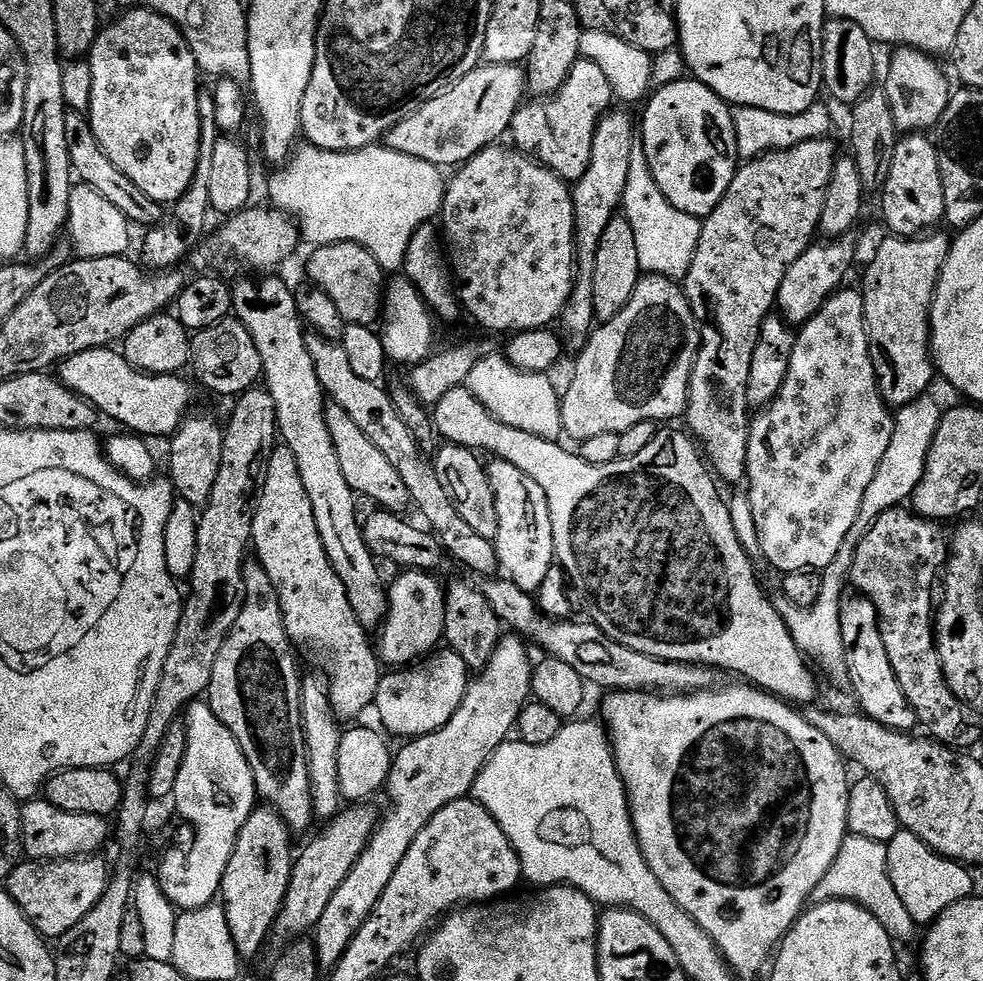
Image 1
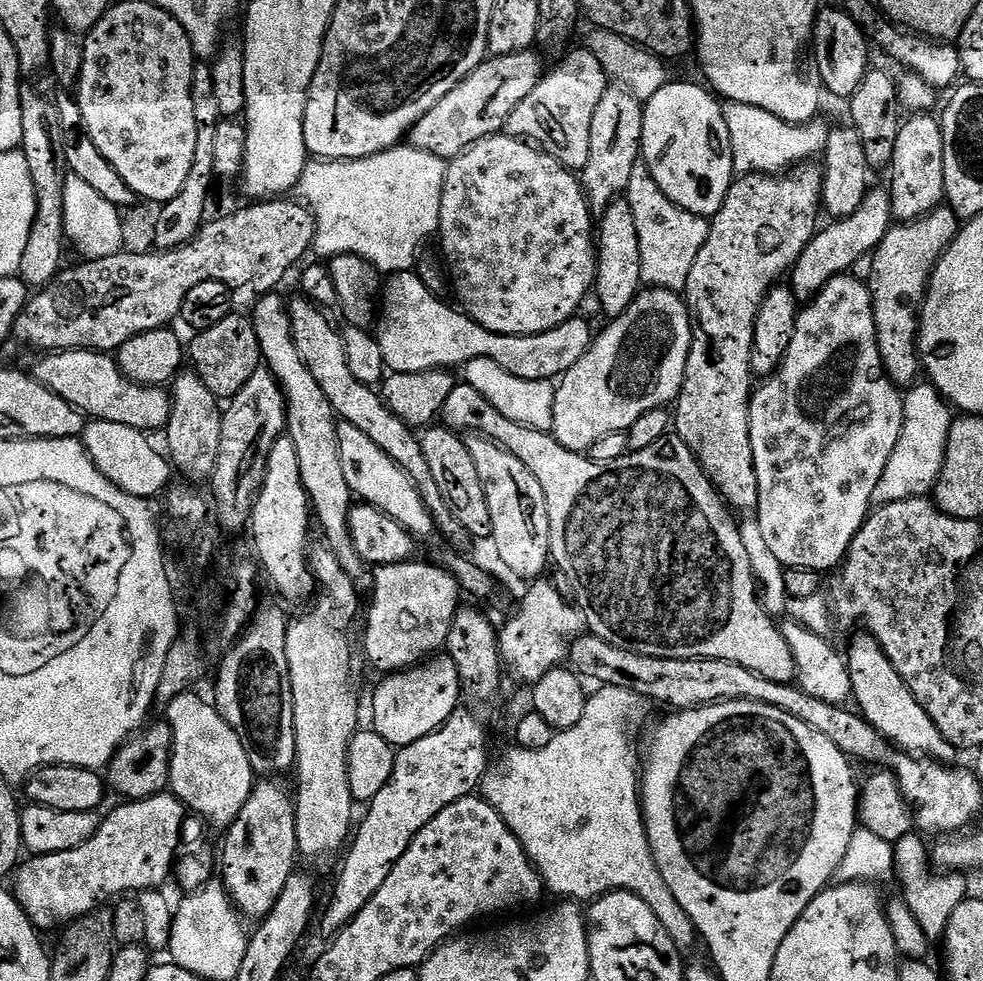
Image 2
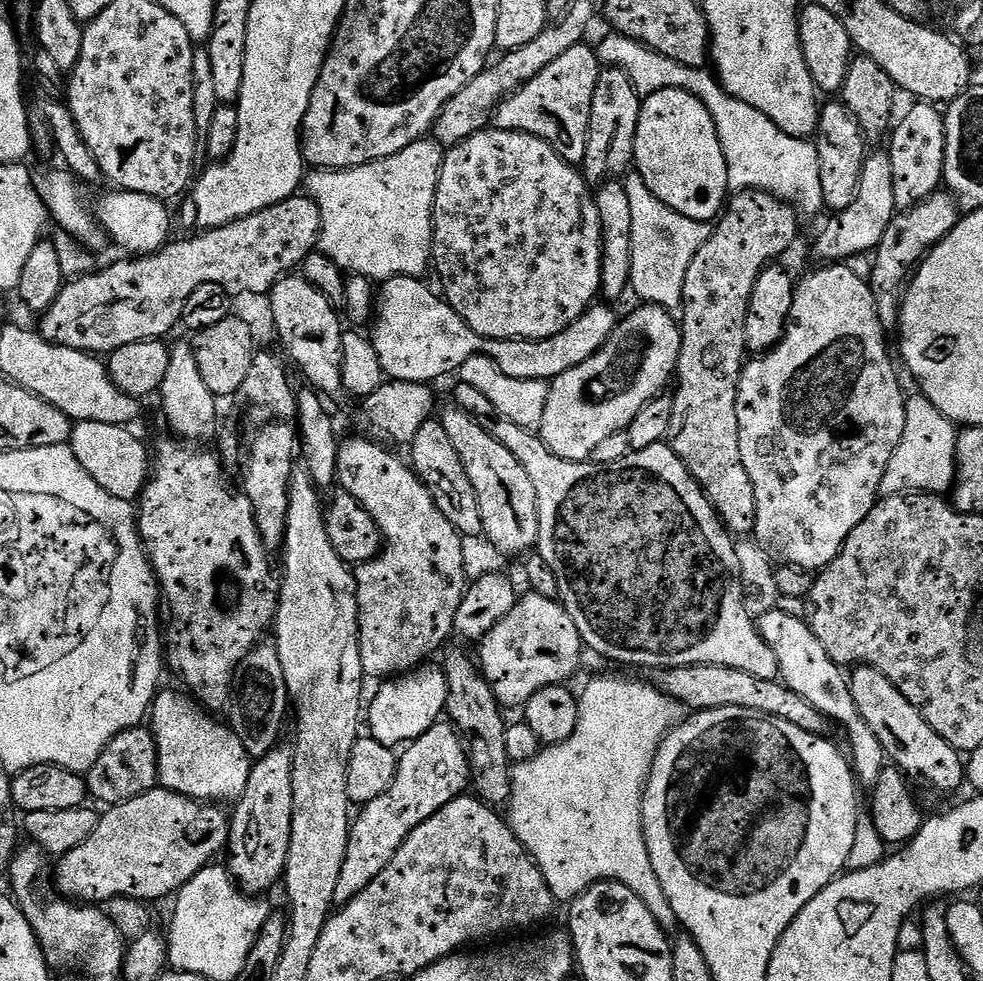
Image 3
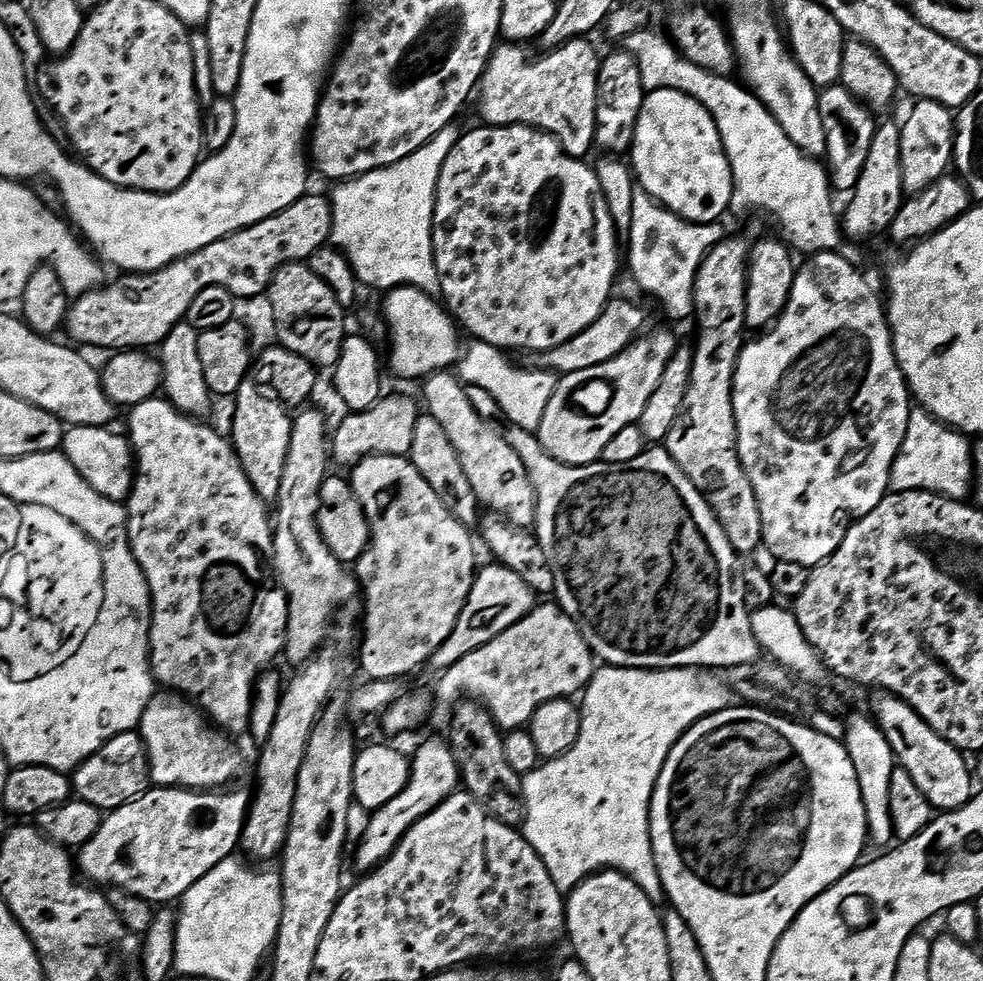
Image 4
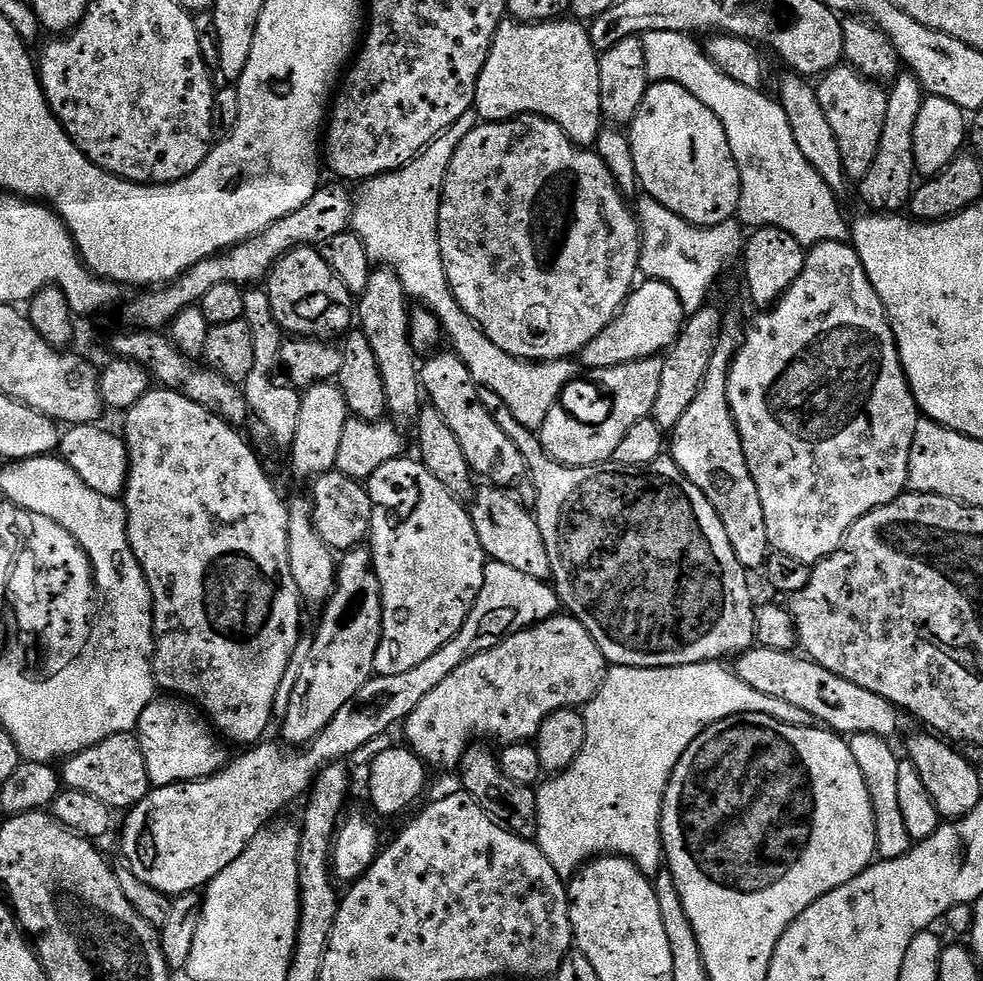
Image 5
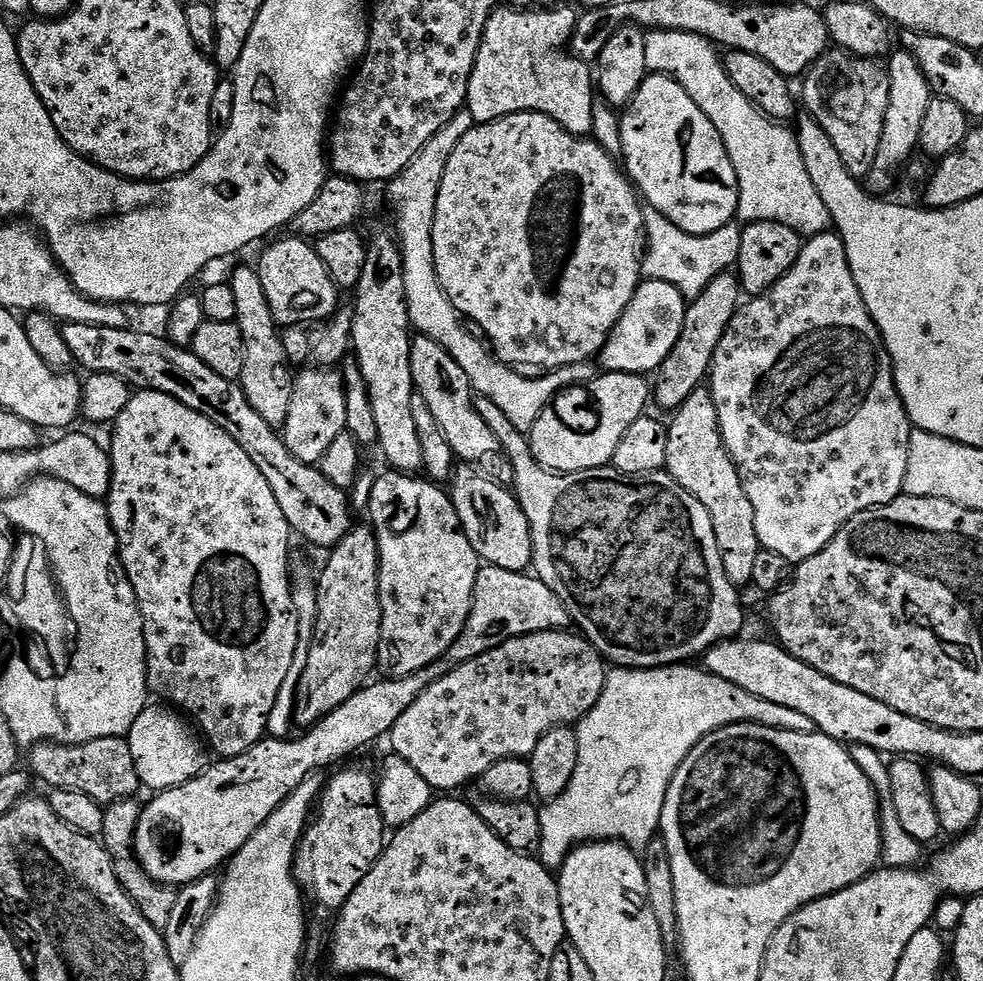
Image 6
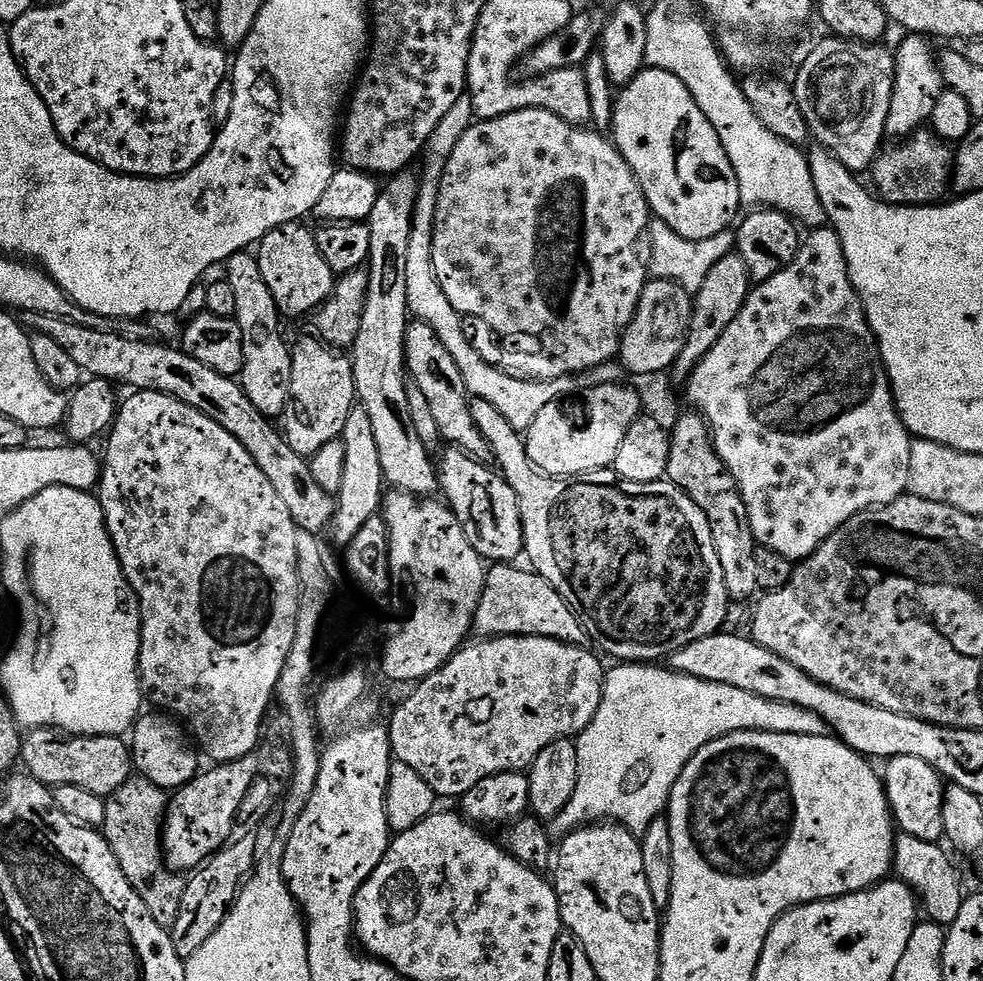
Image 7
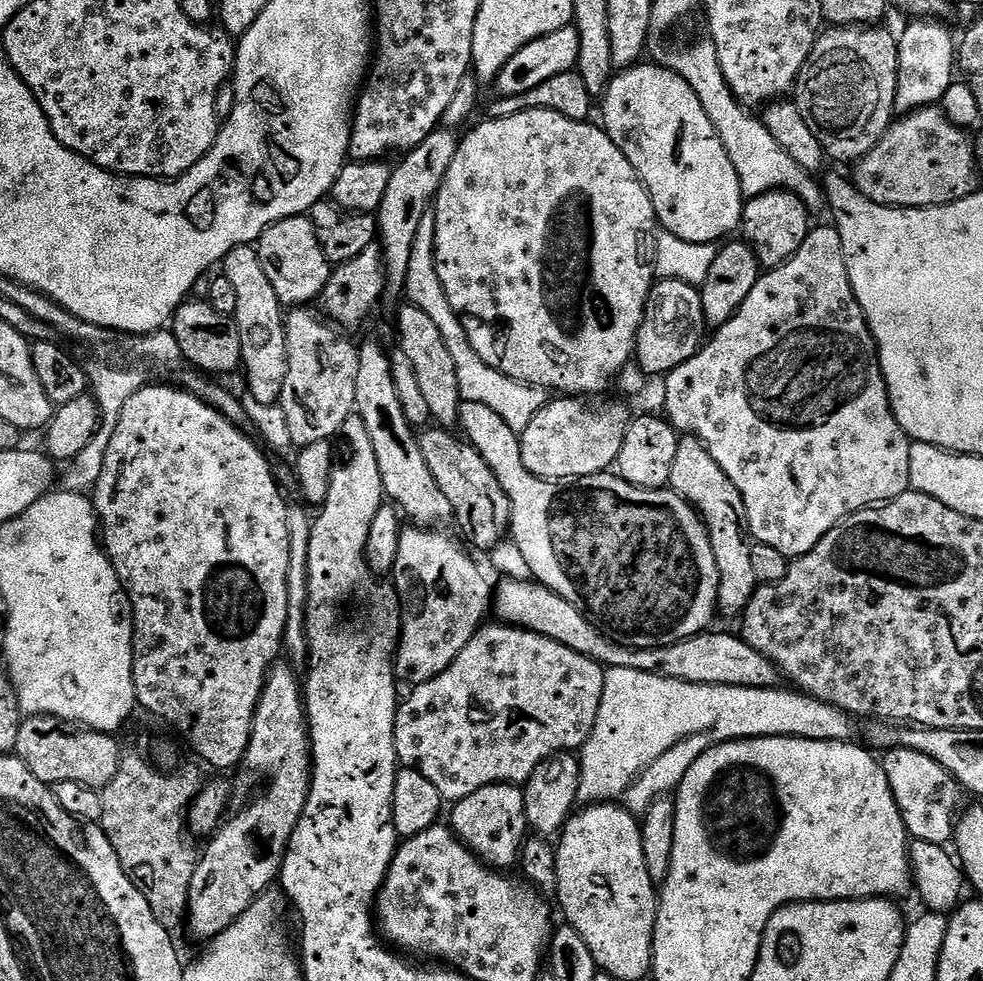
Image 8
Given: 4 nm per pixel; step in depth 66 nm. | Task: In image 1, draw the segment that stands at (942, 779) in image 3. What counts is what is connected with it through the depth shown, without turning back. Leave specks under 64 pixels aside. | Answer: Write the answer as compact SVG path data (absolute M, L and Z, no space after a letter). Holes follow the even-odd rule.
M859 594L845 595L841 602L841 630L850 692L860 703L859 711L890 730L911 733L915 729L912 727L918 724L916 712L894 674L894 666L890 666L890 654L886 654L886 642L882 642L880 619L871 600Z

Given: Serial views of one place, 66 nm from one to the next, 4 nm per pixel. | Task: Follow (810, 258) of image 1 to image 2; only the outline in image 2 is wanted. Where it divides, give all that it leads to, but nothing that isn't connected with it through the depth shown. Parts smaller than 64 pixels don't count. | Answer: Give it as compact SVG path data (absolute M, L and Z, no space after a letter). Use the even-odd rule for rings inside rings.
M869 187L866 198L854 214L850 214L841 220L832 220L829 228L817 231L812 241L802 250L798 262L790 273L790 287L797 301L807 302L814 299L836 276L843 276L853 271L852 267L860 259L871 257L876 248L882 242L882 238L892 227L892 197L889 189Z

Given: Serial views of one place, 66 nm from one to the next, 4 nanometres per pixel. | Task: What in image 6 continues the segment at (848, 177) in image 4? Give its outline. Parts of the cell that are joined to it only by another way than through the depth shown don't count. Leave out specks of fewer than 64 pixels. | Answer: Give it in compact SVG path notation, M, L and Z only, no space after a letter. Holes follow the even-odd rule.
M829 50L808 69L803 77L802 104L830 134L834 150L842 158L846 170L857 178L866 178L878 158L878 142L882 142L882 122L886 122L886 106L890 102L888 69L879 59L853 56L843 50Z

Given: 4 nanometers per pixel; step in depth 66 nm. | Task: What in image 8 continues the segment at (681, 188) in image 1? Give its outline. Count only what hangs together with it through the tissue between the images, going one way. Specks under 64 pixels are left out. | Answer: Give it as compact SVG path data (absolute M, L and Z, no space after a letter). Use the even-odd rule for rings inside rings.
M641 62L613 75L602 97L602 127L614 146L618 146L622 154L626 154L630 166L634 166L641 182L652 195L659 227L686 242L716 244L728 238L723 236L730 235L732 231L735 233L744 217L746 197L740 189L738 170L734 170L734 162L730 162L726 146L722 146L722 138L718 138L714 122L710 122L706 110L702 110L698 94L690 90L690 86L677 72L657 64Z

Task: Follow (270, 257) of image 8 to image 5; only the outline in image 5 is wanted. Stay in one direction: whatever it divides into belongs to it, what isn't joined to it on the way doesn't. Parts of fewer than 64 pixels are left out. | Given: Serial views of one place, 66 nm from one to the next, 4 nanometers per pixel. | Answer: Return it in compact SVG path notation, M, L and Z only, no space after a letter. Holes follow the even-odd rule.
M315 247L295 248L273 266L266 277L266 291L270 310L281 333L292 336L317 336L320 342L331 341L335 332L348 324L348 308L337 304L330 291L332 271L323 255Z

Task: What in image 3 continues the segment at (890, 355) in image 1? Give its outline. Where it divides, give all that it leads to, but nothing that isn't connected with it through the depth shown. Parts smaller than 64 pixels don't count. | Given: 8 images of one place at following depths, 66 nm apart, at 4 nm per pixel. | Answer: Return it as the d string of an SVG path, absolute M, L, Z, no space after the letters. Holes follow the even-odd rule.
M938 190L914 208L897 211L890 226L882 234L882 242L875 250L870 283L880 321L892 330L900 323L900 305L915 271L932 249L937 248L958 226L962 219L960 201L947 190Z

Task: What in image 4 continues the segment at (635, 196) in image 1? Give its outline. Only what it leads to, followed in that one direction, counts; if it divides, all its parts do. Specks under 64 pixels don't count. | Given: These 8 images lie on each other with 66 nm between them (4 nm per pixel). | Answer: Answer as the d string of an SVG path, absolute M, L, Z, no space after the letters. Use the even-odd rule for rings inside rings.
M637 191L632 225L626 234L626 260L632 263L632 276L637 286L649 292L668 311L670 319L684 320L693 315L696 275L712 248L725 240L726 232L722 225L720 222L692 224L656 203L647 192Z

